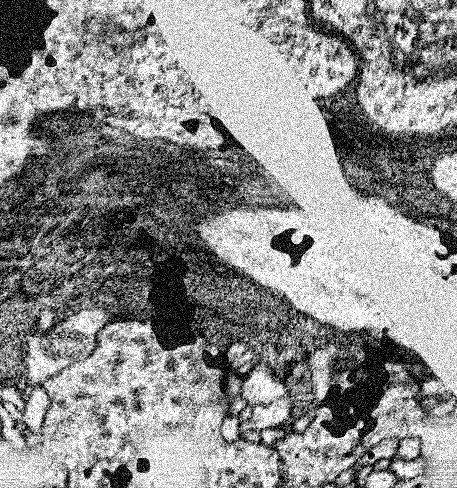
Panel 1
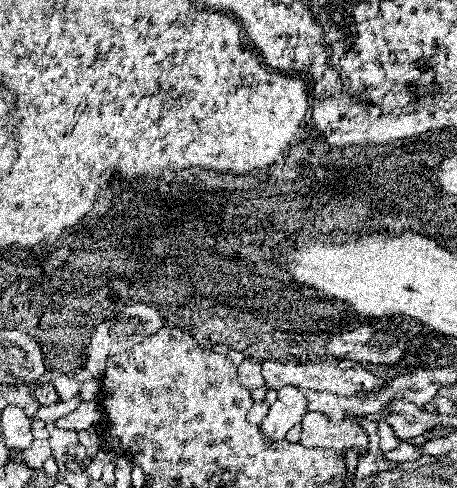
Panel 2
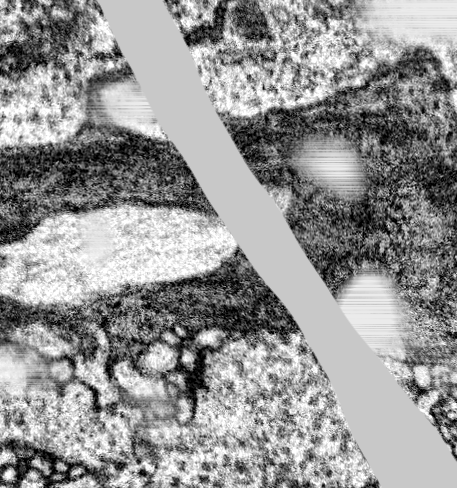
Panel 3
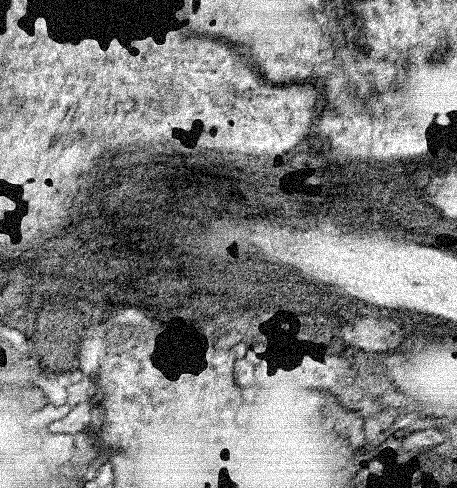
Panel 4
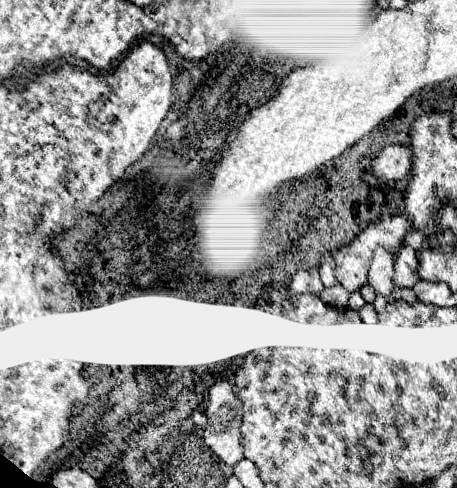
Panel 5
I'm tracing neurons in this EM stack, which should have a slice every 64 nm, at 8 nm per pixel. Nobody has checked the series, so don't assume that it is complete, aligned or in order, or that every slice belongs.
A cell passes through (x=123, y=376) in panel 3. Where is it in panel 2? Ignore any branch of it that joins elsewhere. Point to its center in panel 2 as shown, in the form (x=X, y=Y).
(x=286, y=413)

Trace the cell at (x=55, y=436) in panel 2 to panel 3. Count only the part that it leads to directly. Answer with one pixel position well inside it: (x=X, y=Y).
(x=275, y=433)

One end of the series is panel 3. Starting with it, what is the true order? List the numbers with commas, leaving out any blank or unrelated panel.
3, 1, 5, 4, 2

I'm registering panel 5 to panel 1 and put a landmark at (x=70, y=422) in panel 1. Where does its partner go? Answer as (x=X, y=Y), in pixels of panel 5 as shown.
(x=277, y=462)

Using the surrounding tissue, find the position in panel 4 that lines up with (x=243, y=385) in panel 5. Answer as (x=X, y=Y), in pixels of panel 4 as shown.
(x=146, y=335)

